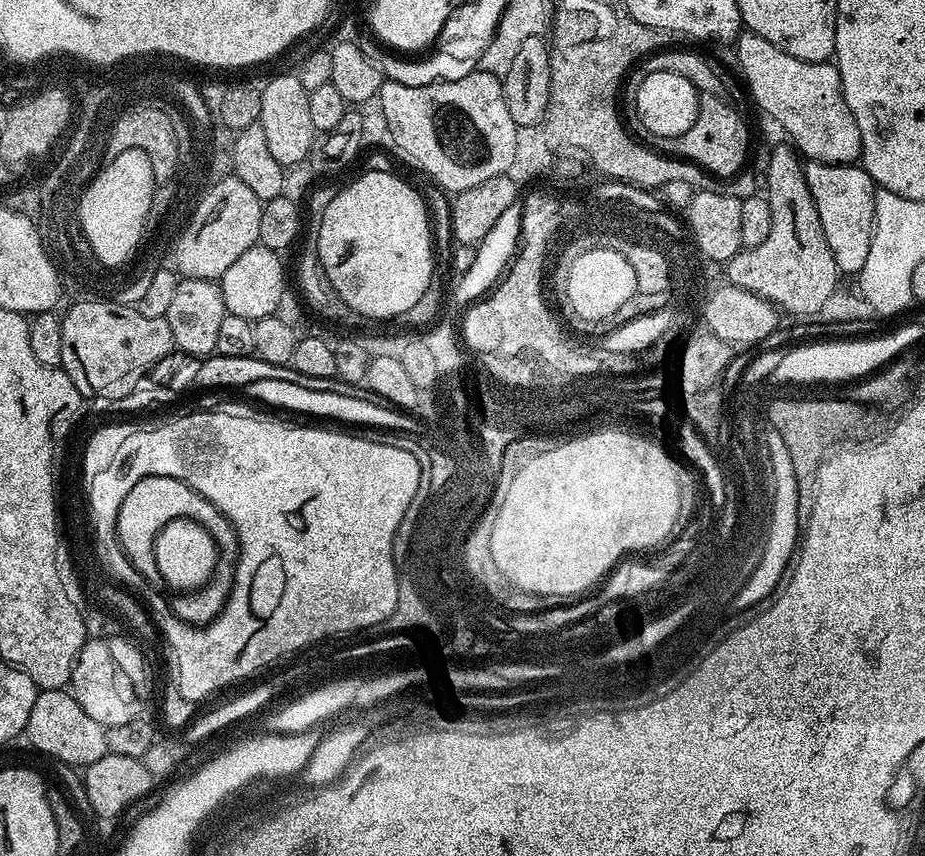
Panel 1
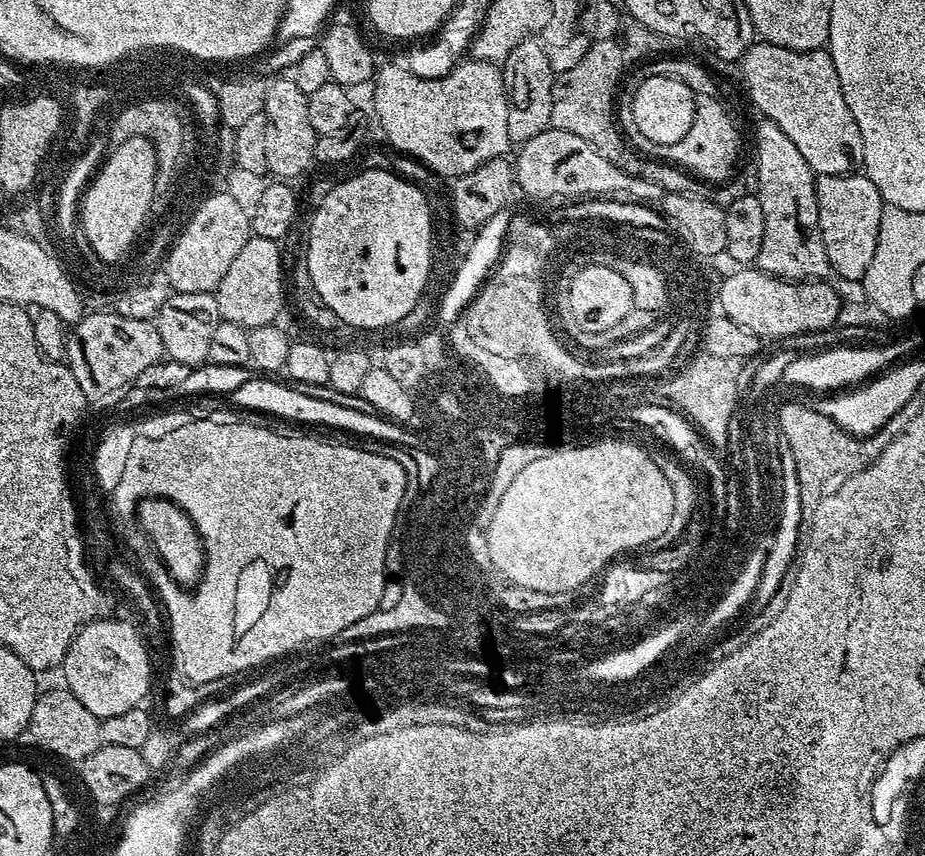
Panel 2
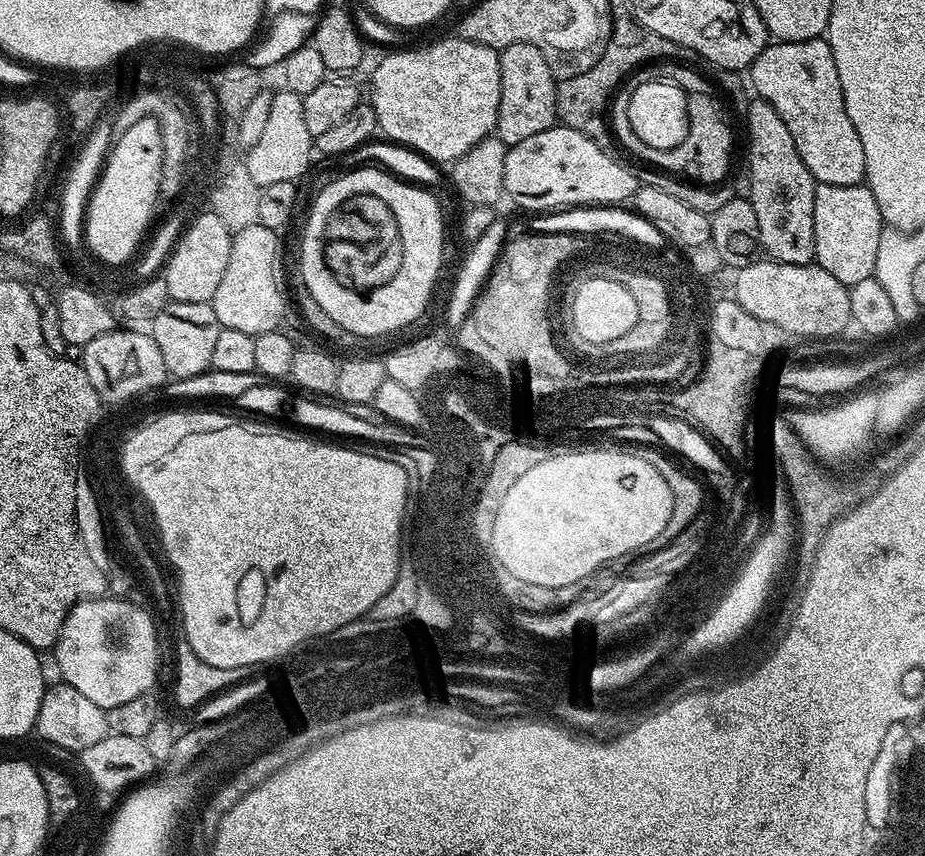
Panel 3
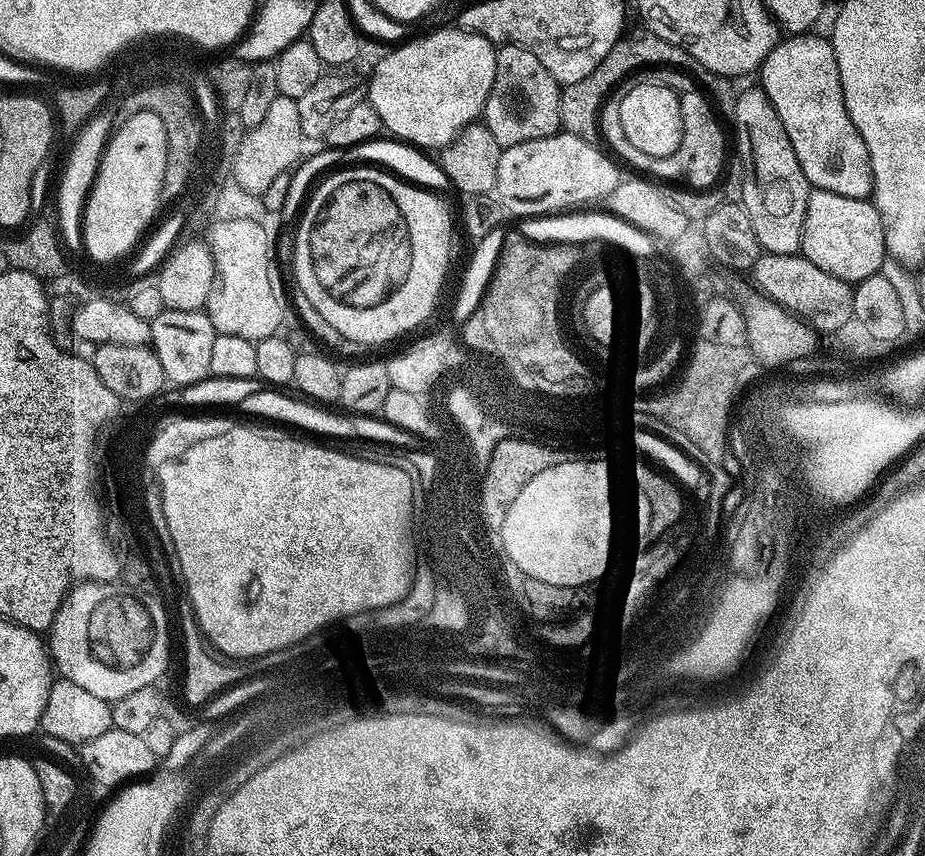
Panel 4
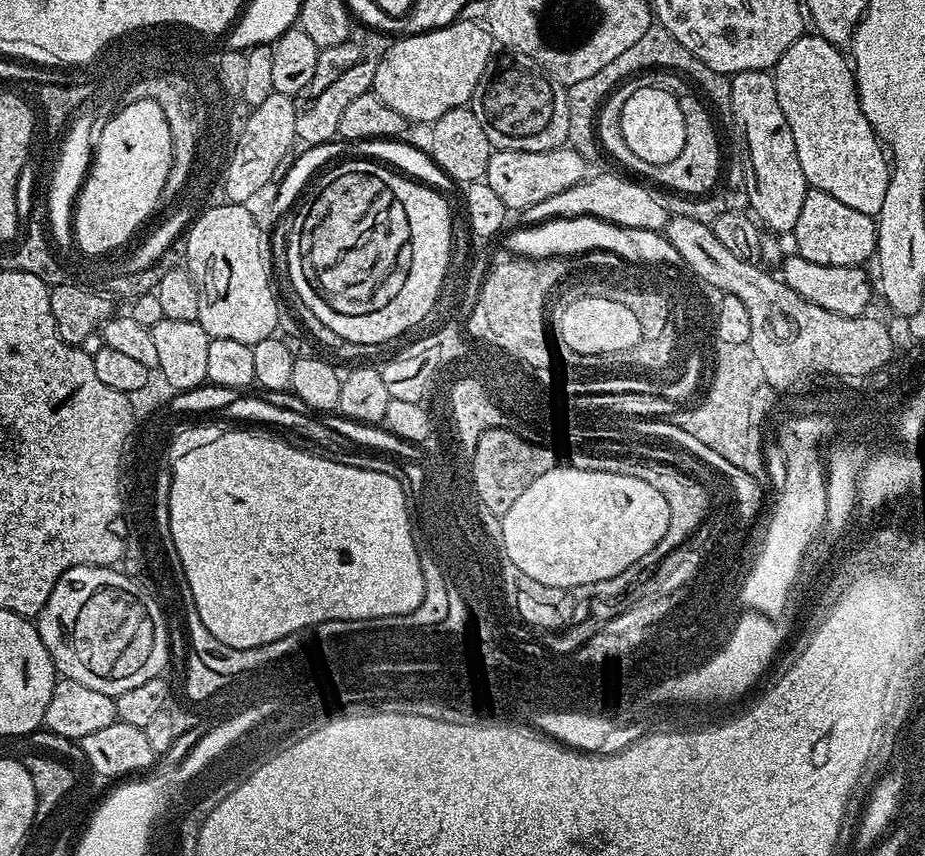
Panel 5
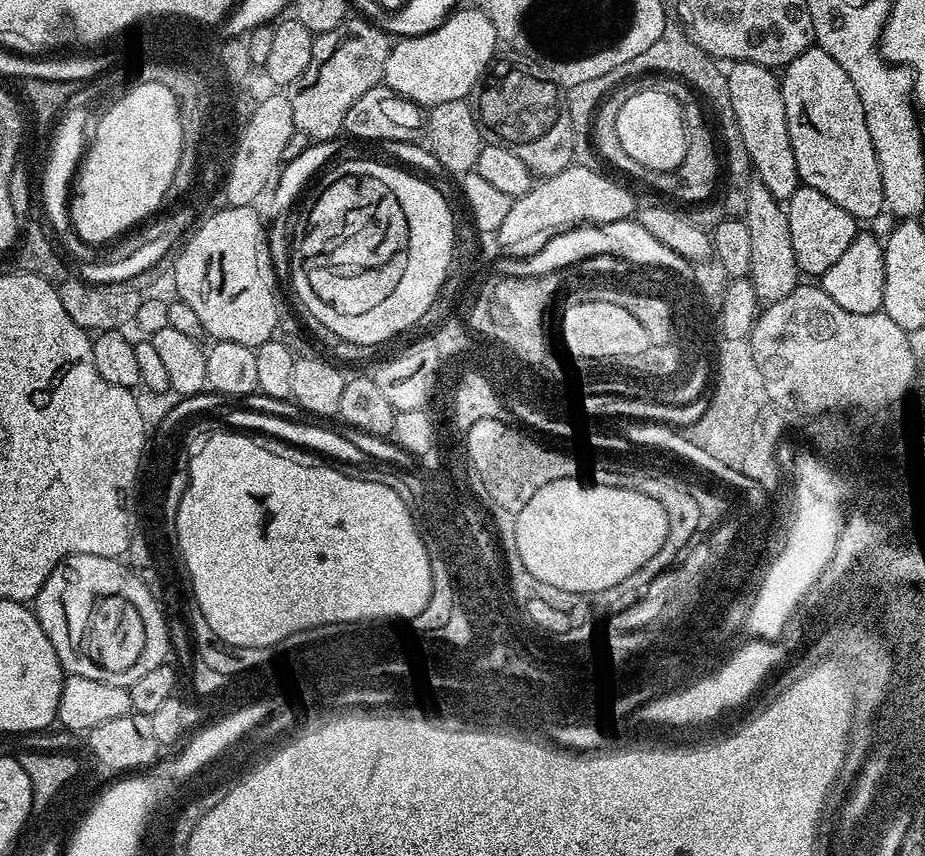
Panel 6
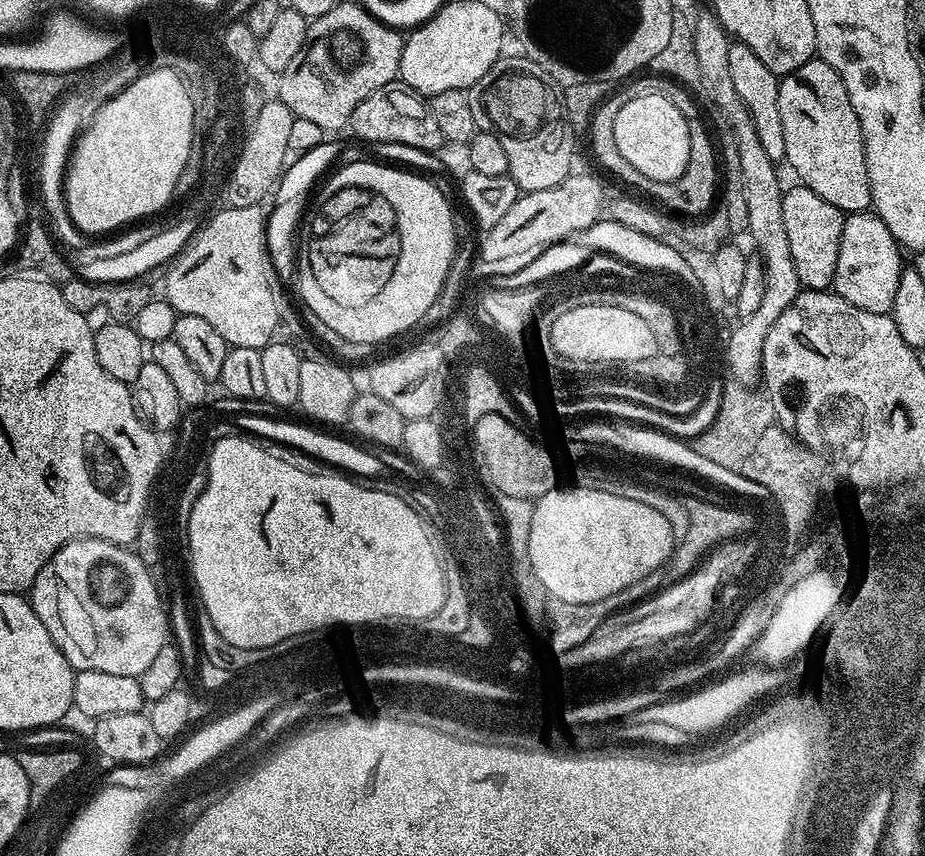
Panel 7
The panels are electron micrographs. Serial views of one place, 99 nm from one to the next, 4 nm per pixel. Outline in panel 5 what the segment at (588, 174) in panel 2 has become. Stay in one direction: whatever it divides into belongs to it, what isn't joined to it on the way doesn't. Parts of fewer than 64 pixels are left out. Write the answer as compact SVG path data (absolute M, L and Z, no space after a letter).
M567 146L546 150L545 152L515 152L514 150L493 151L490 162L486 166L484 180L502 198L502 202L510 210L523 210L534 206L534 202L542 202L542 198L550 198L550 194L569 188L572 184L585 179L585 157L580 156L573 148Z

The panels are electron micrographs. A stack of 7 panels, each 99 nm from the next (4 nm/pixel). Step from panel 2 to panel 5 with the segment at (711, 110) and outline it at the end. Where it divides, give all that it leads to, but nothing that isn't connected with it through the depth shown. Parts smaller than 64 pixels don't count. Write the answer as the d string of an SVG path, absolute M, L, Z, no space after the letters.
M689 90L683 96L682 103L684 106L684 121L686 122L686 146L682 146L682 154L678 154L678 158L674 158L674 162L666 162L665 164L645 162L643 158L638 158L638 154L634 154L634 150L630 150L630 146L626 146L626 138L622 138L622 132L616 132L616 104L620 104L620 100L604 101L600 109L600 115L596 118L596 134L599 147L603 151L605 148L625 168L621 168L625 173L636 178L643 178L645 181L653 180L653 182L648 182L653 185L661 184L662 187L669 188L667 190L669 193L683 194L689 198L700 198L711 193L708 191L715 184L717 187L722 176L720 136L716 133L718 124L713 113L706 107L705 101L695 91Z

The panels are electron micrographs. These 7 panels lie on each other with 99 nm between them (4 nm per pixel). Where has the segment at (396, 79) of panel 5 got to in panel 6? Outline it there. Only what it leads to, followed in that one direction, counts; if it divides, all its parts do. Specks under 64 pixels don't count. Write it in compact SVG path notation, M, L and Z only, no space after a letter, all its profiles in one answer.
M475 6L457 7L433 32L396 41L388 49L383 83L391 92L421 106L465 99L493 63L498 45L490 18Z

